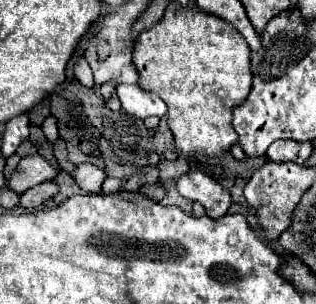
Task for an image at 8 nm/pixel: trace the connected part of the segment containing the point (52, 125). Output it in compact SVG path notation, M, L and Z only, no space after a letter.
M50 115L41 126L42 131L49 143L54 143L59 139L59 130L57 125L57 120L55 117Z

